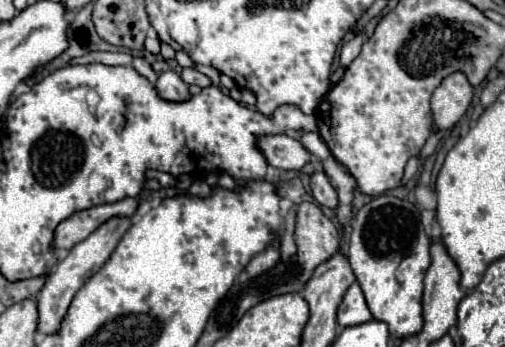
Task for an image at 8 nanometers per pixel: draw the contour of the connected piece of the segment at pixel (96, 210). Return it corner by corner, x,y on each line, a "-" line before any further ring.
121,199
117,203
105,203
97,207
89,207
85,211
73,213
69,219
61,221
53,231
53,252
58,260
63,260
63,251
71,249
79,241
87,239
101,223
115,215
131,217
137,211
137,199

